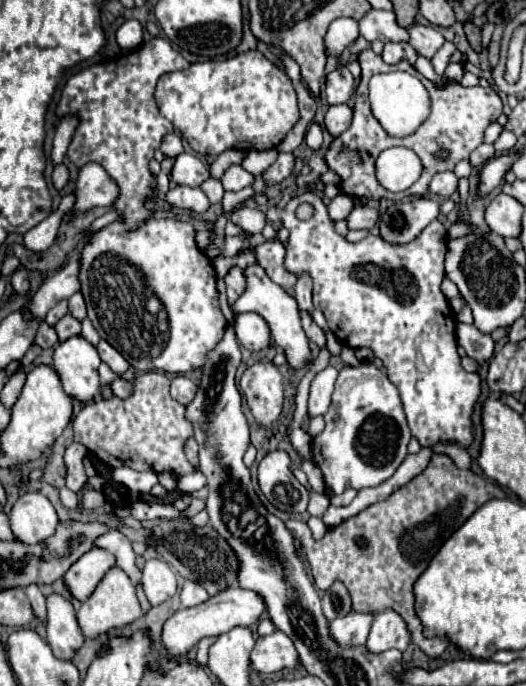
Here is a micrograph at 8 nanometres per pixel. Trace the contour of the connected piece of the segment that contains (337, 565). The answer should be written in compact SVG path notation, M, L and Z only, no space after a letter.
M432 455L428 467L416 475L408 485L396 489L386 501L370 505L368 509L364 509L362 513L342 521L338 527L334 527L332 531L328 531L320 541L312 539L312 533L308 529L306 523L290 519L286 521L286 527L292 531L292 535L302 543L304 547L304 555L308 561L308 569L314 571L314 577L318 581L318 589L328 589L332 585L334 579L340 579L346 583L352 603L354 603L354 611L358 613L372 613L378 615L384 609L392 609L396 613L400 613L400 617L404 617L408 631L410 631L410 639L412 643L424 651L428 657L436 657L440 653L444 653L444 649L450 645L448 641L442 639L424 639L422 635L422 623L416 617L414 611L414 581L420 577L420 573L428 567L430 559L434 557L434 553L438 551L438 547L486 501L500 497L504 499L506 493L502 491L500 485L496 485L494 481L486 481L484 477L476 475L474 481L474 473L468 469L458 469L446 455Z

